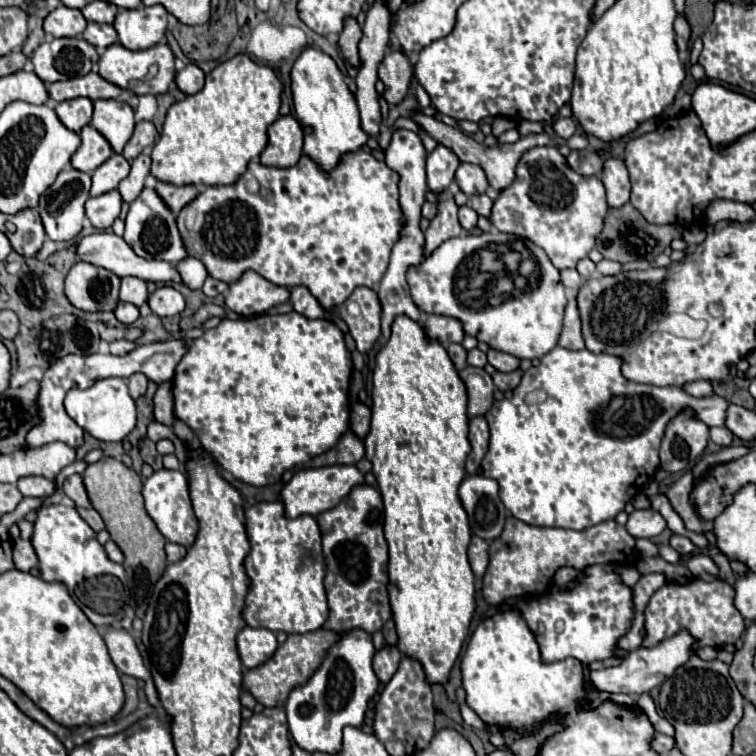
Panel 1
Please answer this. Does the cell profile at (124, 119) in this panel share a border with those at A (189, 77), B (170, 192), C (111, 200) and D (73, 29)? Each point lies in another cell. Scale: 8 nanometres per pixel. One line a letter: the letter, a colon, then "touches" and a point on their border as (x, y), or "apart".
A: apart
B: apart
C: apart
D: apart

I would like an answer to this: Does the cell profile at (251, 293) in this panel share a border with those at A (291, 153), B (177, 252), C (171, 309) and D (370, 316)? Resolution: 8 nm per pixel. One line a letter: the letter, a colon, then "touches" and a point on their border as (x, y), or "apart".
A: apart
B: apart
C: apart
D: apart

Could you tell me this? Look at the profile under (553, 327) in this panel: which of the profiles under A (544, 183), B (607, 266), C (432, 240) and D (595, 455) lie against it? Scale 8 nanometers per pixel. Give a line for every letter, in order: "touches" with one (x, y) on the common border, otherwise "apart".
A: touches (543, 250)
B: apart
C: touches (444, 241)
D: touches (547, 353)

